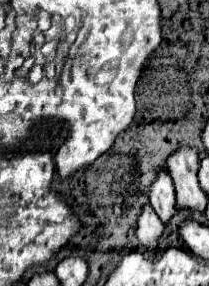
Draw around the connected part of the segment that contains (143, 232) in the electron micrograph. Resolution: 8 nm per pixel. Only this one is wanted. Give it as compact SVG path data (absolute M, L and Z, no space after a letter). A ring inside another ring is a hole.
M149 202L141 208L141 216L137 220L137 240L149 248L151 252L157 248L157 240L163 232L165 224L161 222L161 218L155 214L155 210L151 210Z

